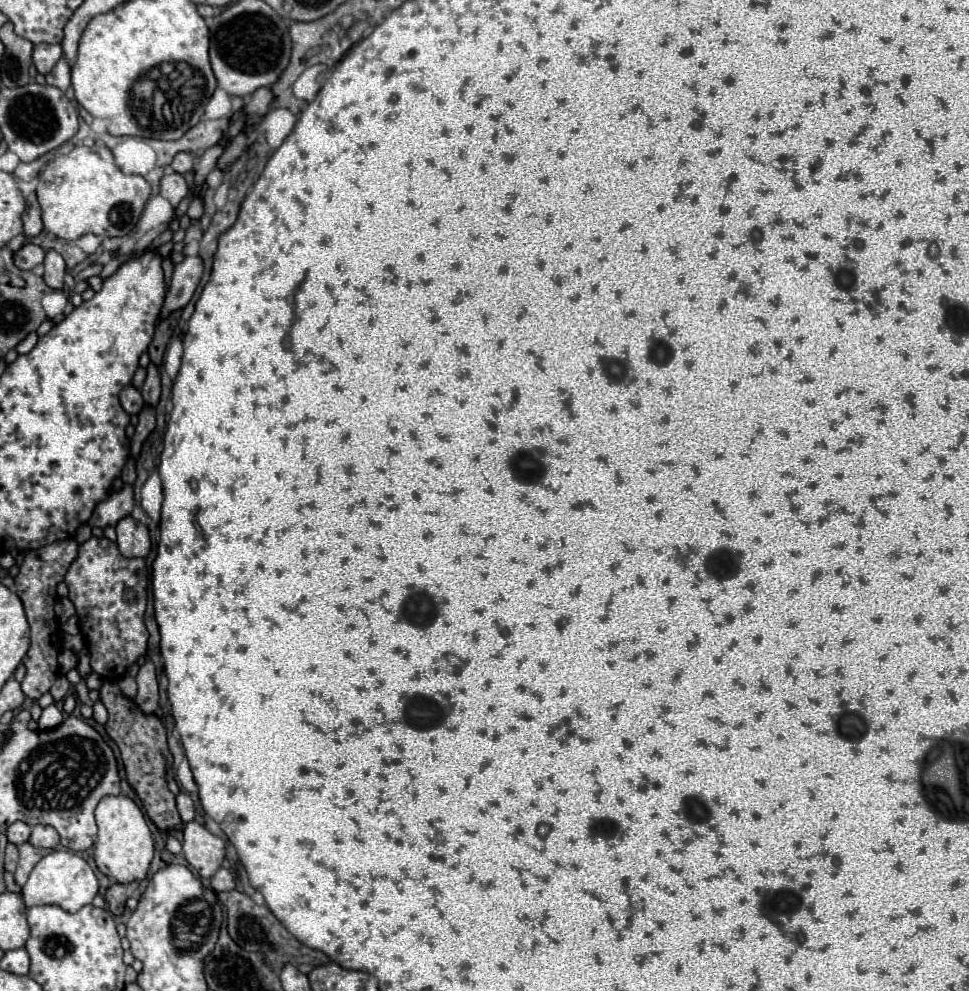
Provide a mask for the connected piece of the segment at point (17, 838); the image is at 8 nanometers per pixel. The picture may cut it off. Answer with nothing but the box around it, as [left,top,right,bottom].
[8,821,30,845]

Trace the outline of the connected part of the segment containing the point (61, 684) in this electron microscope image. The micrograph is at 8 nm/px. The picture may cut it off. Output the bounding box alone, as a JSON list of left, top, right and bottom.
[50,675,70,701]

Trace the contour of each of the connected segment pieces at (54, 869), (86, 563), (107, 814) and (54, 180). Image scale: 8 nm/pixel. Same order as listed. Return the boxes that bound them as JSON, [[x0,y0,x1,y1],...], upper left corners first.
[[22,849,98,911],[64,537,148,681],[94,795,155,883],[36,145,150,241]]

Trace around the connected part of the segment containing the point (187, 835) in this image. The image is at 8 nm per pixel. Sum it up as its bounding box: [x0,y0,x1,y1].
[184,821,224,879]

